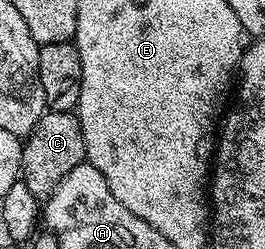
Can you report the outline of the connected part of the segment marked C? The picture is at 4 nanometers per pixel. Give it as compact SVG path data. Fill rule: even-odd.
M46 111L24 141L22 177L26 187L30 187L36 197L47 199L52 196L58 183L66 179L66 175L74 171L74 167L85 164L85 161L79 116L72 111Z

